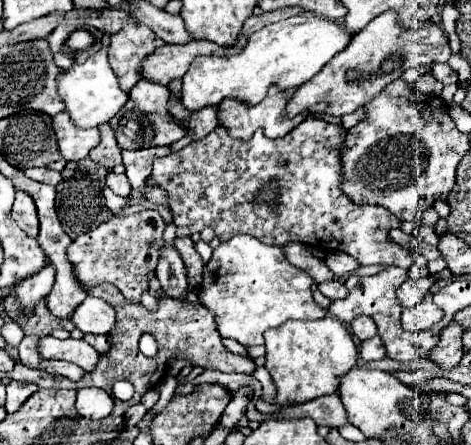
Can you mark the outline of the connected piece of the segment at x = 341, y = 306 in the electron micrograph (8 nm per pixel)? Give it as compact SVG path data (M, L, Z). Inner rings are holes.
M388 267L388 269L384 269L384 271L380 271L378 275L372 275L372 277L356 277L356 275L350 275L346 279L346 283L344 283L350 289L350 295L346 299L332 301L330 307L328 307L328 311L334 317L338 317L340 321L344 321L344 323L350 323L352 319L356 319L360 315L372 317L374 323L376 323L377 333L384 345L386 345L386 353L388 353L390 359L396 359L396 361L424 359L424 357L430 355L430 351L438 343L440 329L448 326L451 321L450 317L443 317L441 321L436 323L432 329L428 329L428 331L420 331L420 333L406 331L402 327L402 323L398 321L398 315L402 311L402 305L400 305L400 301L396 297L396 289L406 279L408 279L408 269L402 269L402 267Z

